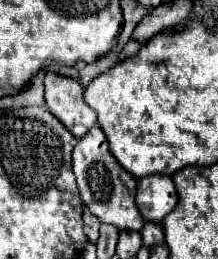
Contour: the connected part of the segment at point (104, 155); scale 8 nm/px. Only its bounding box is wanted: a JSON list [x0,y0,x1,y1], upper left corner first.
[73,126,143,230]

